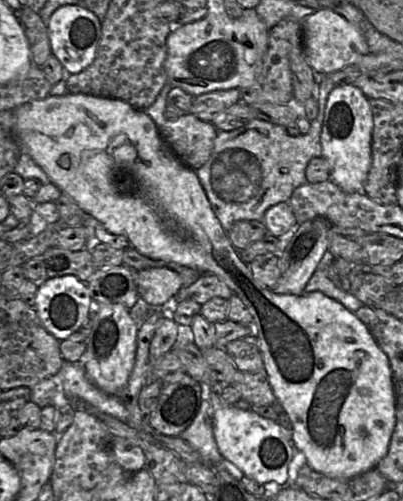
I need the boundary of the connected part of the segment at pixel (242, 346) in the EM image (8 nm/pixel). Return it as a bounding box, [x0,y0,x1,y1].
[225,335,265,374]

